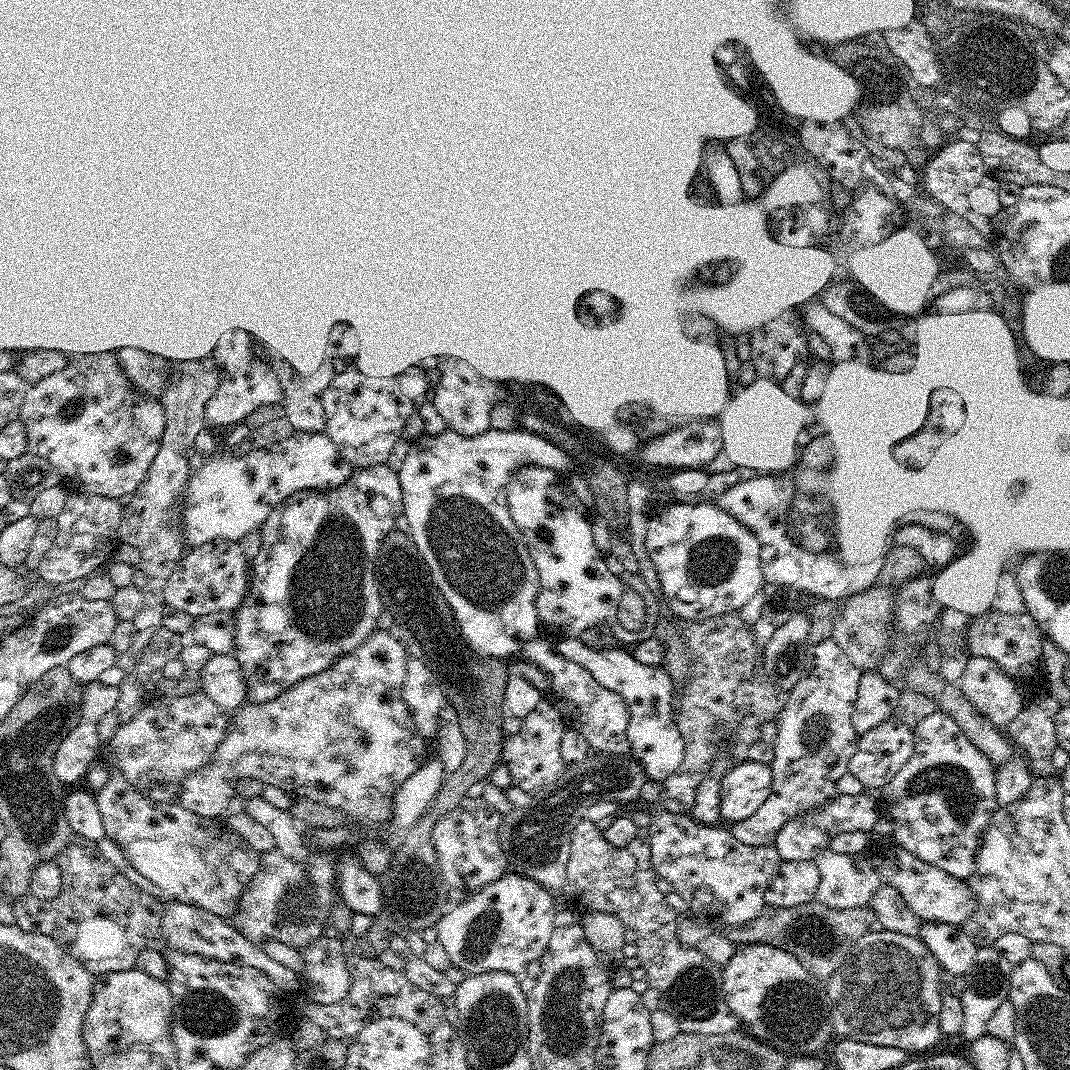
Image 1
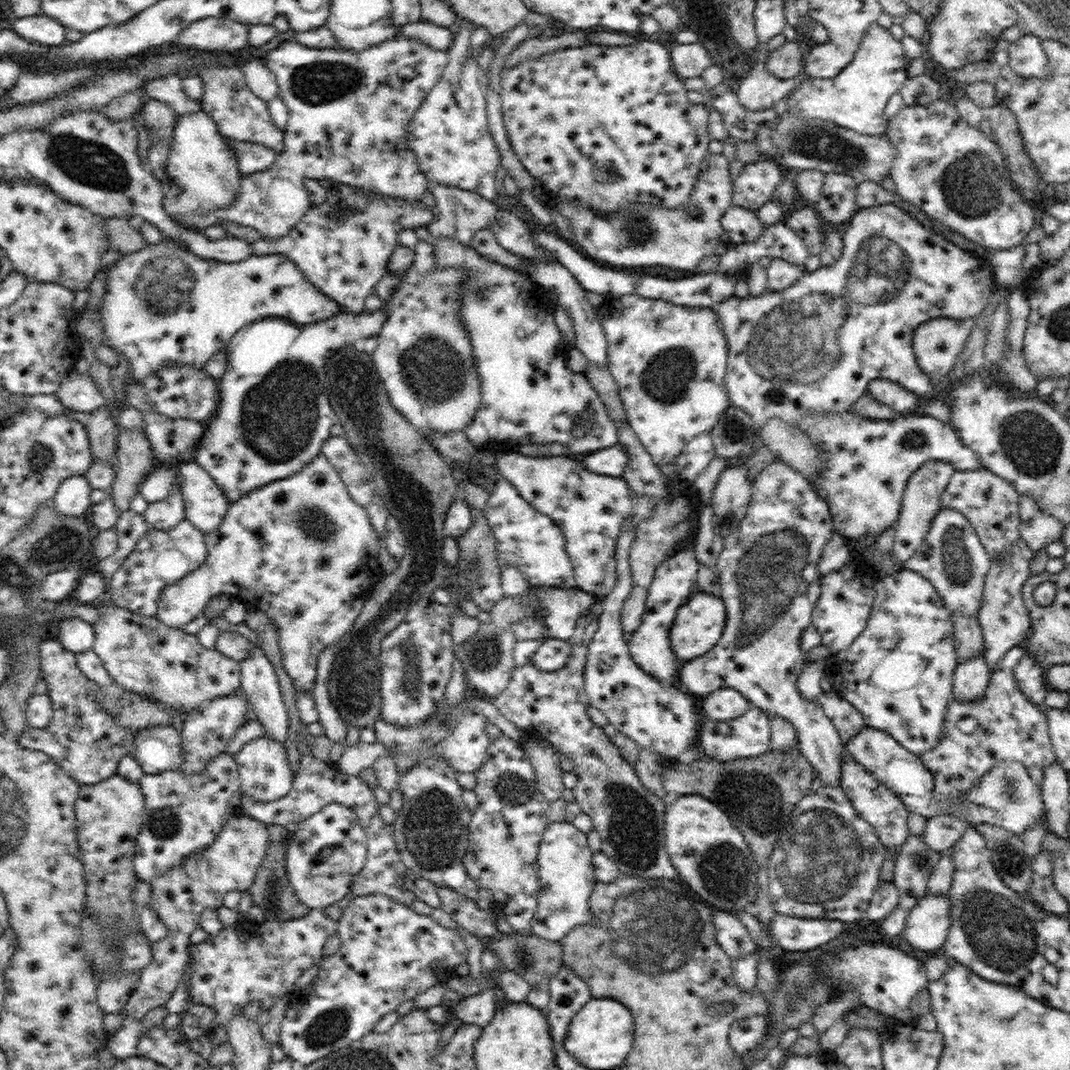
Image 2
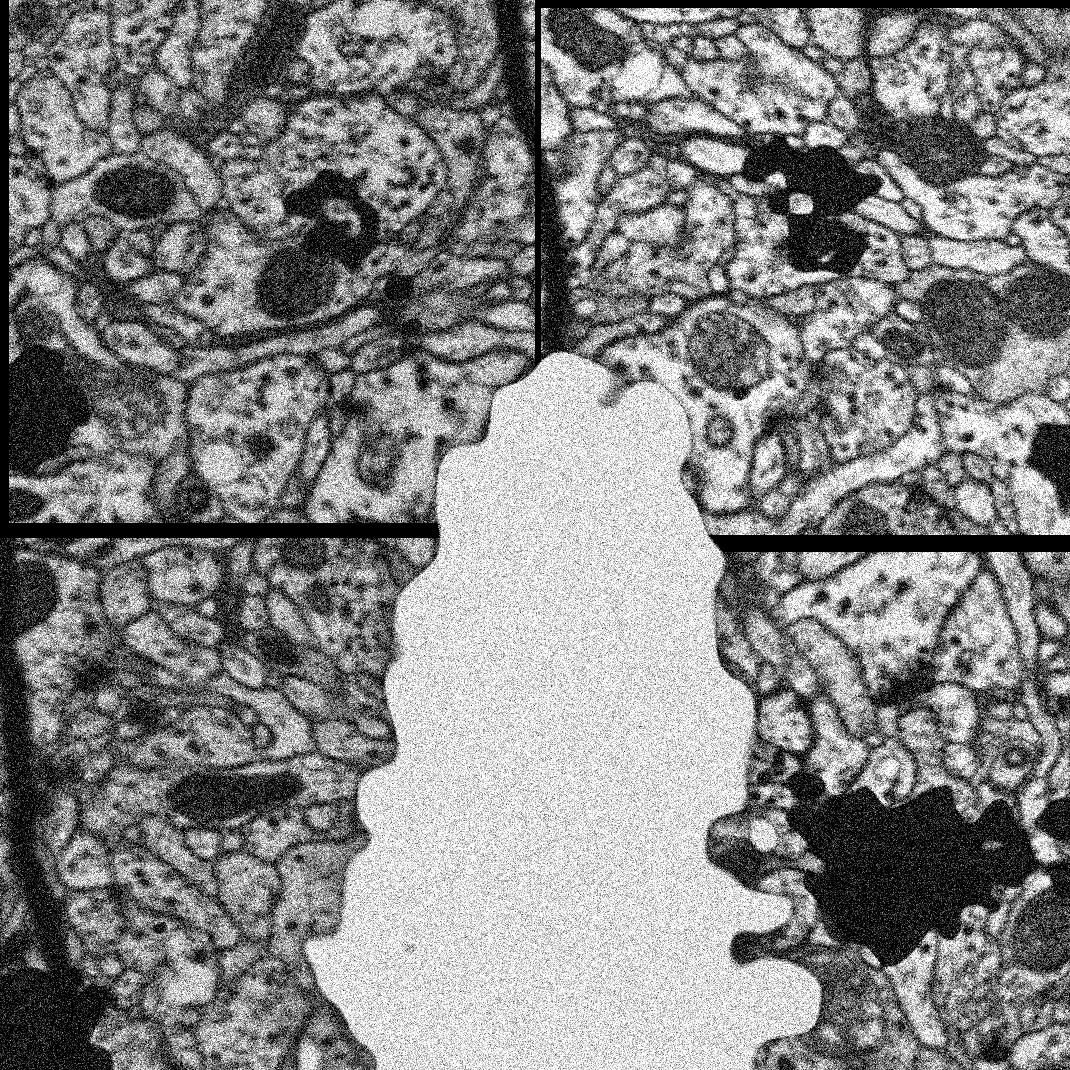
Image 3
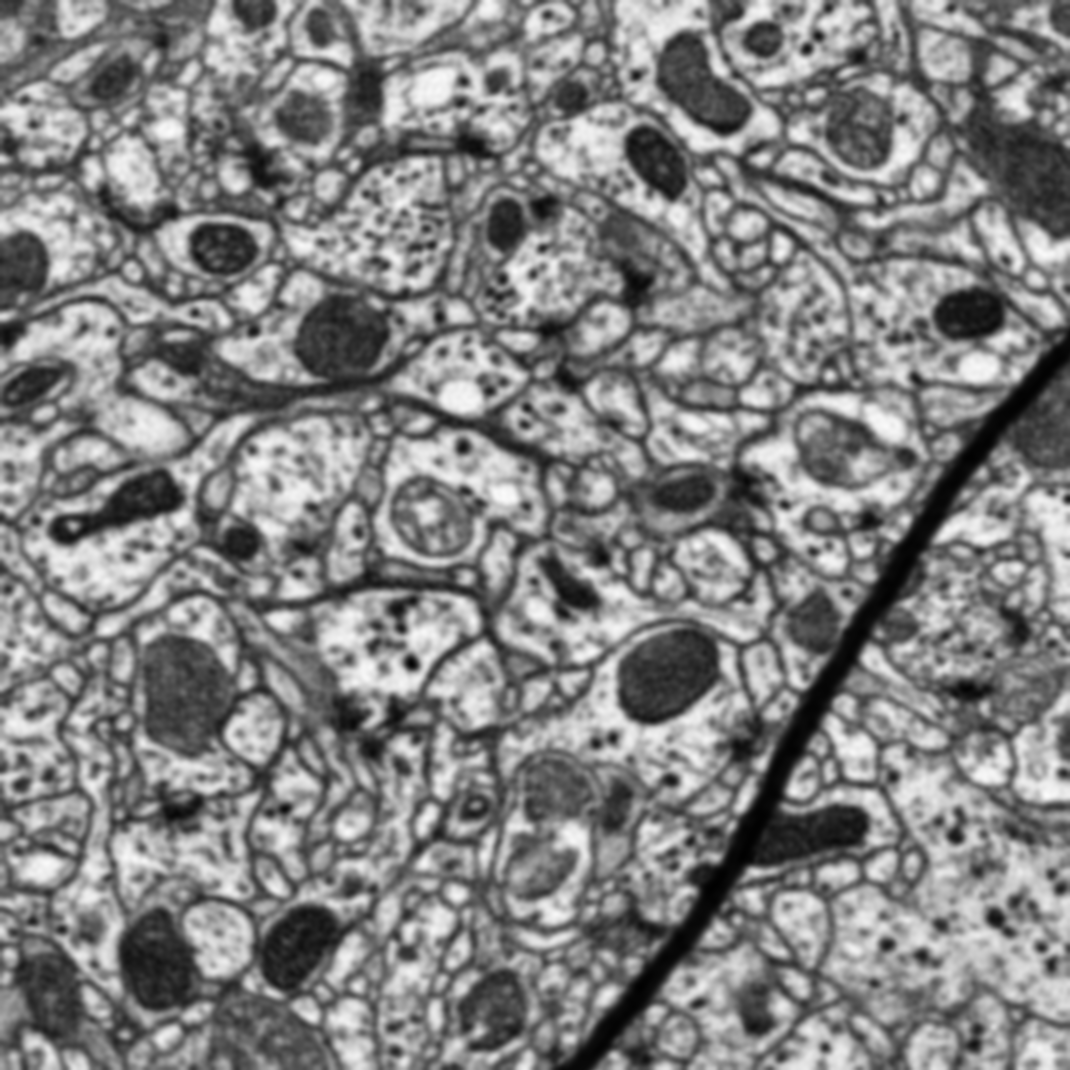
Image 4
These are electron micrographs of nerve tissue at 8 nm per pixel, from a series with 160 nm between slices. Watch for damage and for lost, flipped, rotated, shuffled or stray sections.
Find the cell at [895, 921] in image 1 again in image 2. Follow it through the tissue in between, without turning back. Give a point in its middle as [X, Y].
[768, 576]

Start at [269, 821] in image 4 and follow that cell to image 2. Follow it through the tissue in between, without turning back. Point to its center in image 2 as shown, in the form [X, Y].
[673, 581]

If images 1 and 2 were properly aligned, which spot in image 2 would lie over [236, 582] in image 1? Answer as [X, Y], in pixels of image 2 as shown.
[202, 401]

